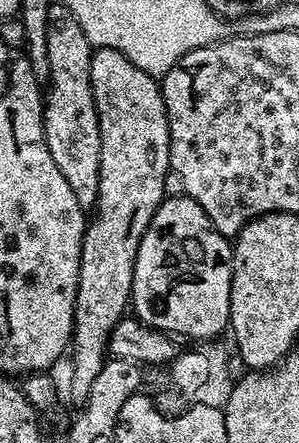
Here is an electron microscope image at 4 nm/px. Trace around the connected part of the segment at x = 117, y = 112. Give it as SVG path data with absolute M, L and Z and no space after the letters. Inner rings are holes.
M96 48L92 51L91 81L93 82L93 98L95 99L95 105L97 106L99 129L101 130L101 186L99 187L97 202L93 209L93 215L95 215L95 217L90 217L88 226L83 232L79 281L75 287L75 329L71 332L69 360L71 356L71 396L73 399L79 400L78 402L86 401L89 390L93 386L93 382L97 382L97 374L101 374L101 370L105 363L105 357L108 355L107 340L111 336L111 330L117 326L117 322L122 320L125 313L128 311L131 303L131 287L133 286L133 270L135 269L137 250L141 246L141 238L145 234L145 230L149 230L149 222L153 222L153 214L157 214L157 210L164 202L165 174L171 171L171 159L169 158L171 135L169 134L169 122L167 121L167 111L165 110L163 90L160 81L154 76L145 74L145 70L133 66L133 62L129 62L129 58L125 58L125 54L121 54L117 50L109 50L108 48Z

